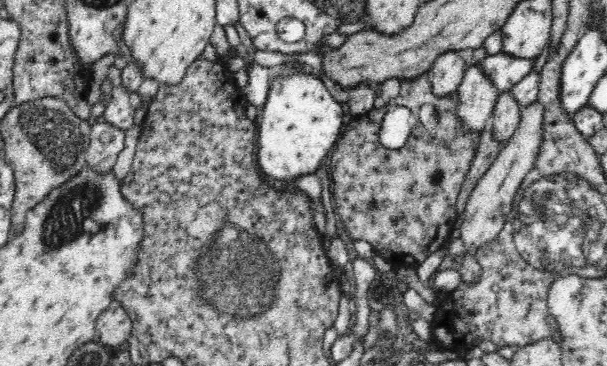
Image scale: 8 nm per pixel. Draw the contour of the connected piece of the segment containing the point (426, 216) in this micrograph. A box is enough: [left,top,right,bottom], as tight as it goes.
[329,72,480,265]

